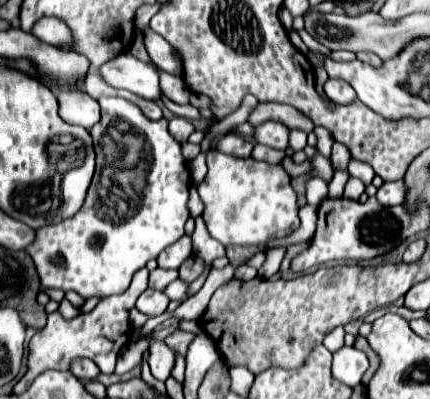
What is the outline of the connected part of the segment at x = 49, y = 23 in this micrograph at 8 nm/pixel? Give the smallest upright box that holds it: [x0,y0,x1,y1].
[30,16,74,48]

